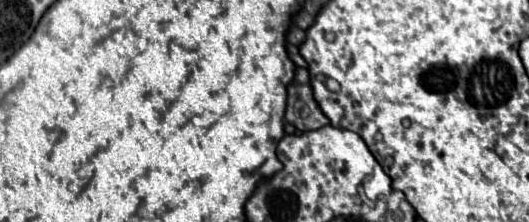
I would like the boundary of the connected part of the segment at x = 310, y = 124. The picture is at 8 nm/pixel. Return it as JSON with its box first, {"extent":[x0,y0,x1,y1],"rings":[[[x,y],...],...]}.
{"extent":[286,68,330,132],"rings":[[[296,68],[296,78],[288,86],[288,108],[286,120],[296,126],[300,132],[318,130],[326,126],[330,120],[320,110],[318,102],[314,100],[310,72],[306,68]]]}

